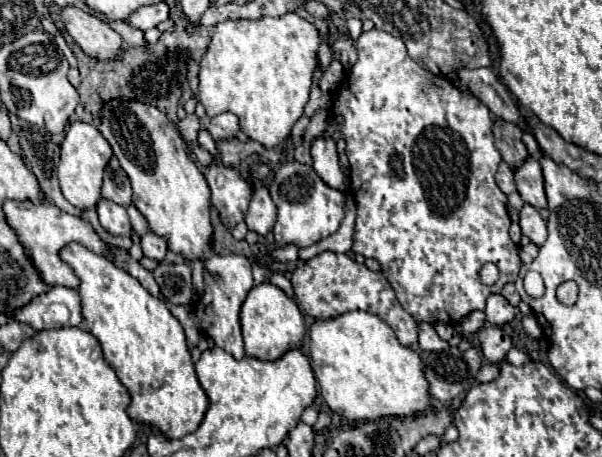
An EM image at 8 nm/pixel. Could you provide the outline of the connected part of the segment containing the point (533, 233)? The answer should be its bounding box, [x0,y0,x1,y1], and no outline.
[520,204,546,244]

